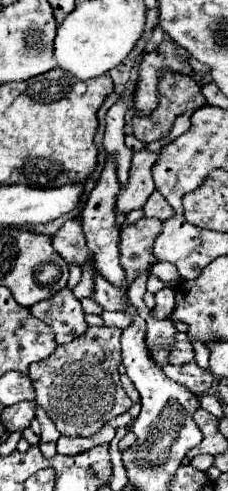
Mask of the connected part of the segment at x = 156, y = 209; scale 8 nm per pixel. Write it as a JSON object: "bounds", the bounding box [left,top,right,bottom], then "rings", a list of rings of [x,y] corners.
{"bounds":[143,191,173,221],"rings":[[[153,191],[153,195],[147,199],[143,211],[145,211],[145,217],[157,217],[161,221],[173,217],[173,207],[163,199],[163,195],[159,191]]]}

